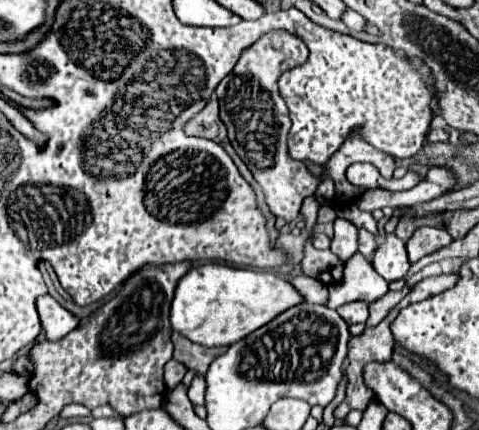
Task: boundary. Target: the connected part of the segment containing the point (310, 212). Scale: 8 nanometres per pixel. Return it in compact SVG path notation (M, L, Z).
M309 197L309 199L303 201L301 213L305 215L305 227L313 229L313 225L317 222L317 201L315 197Z

